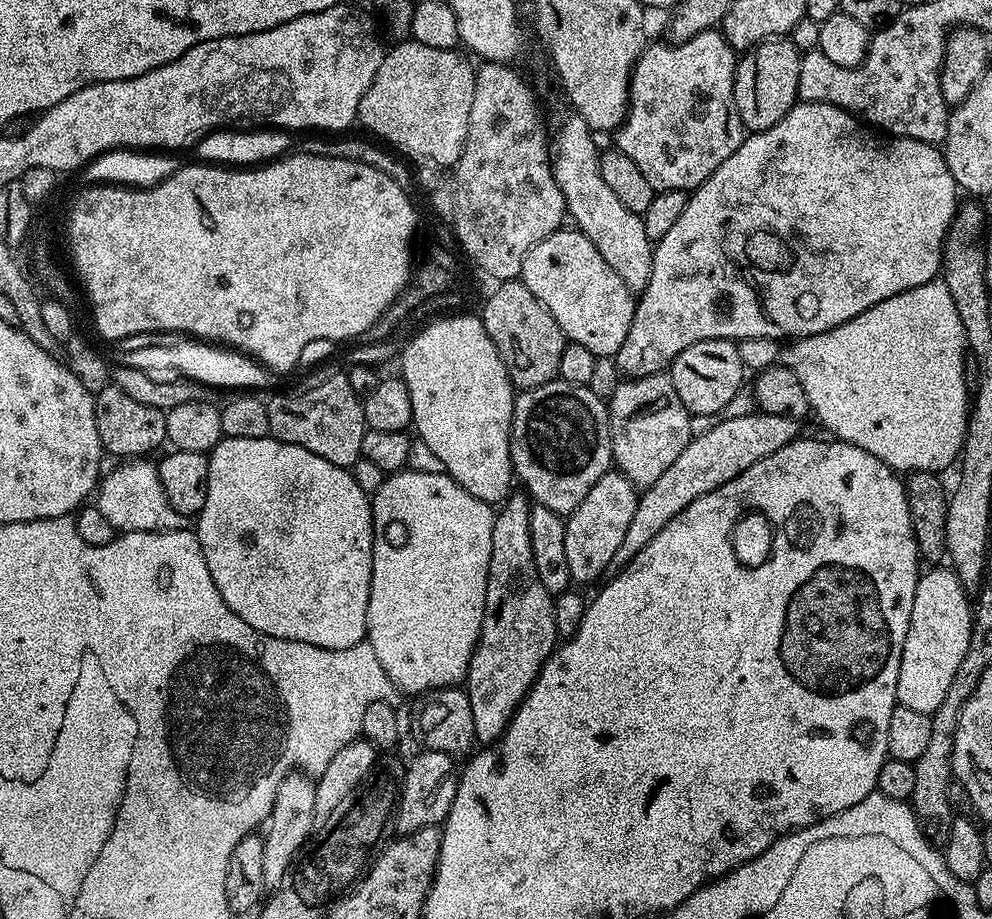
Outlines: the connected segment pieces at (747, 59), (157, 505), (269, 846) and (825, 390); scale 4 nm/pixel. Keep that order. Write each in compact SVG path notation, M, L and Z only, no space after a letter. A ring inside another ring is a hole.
M773 38L747 49L736 65L736 81L732 102L749 133L761 132L774 126L797 103L798 66L801 52L788 38Z
M132 458L120 462L112 473L99 481L98 491L94 496L94 506L102 510L102 515L110 521L117 533L125 532L169 532L188 528L189 517L178 514L162 490L160 469L148 458ZM108 476L108 477L107 477Z
M298 770L287 775L279 784L263 833L262 874L265 887L273 888L280 884L286 870L311 837L315 793L315 781Z
M937 278L926 282L922 286L914 286L902 294L894 294L894 298L886 298L886 302L878 302L878 306L870 306L858 318L850 318L850 322L842 322L842 326L834 326L834 330L826 330L822 334L799 337L783 349L783 363L794 374L798 374L798 382L806 390L808 407L829 428L831 435L837 440L844 440L848 444L858 446L874 458L878 458L886 466L890 466L897 474L910 472L935 472L940 468L948 468L957 463L960 449L964 443L966 426L968 425L968 409L970 407L970 393L966 388L963 376L963 364L966 359L966 345L962 318L958 318L958 310L954 310L954 298L950 298L950 290L946 290L943 279Z

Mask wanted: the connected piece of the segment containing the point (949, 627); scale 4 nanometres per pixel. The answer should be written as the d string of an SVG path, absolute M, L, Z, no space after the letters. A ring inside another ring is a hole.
M932 566L921 575L914 590L914 610L910 610L910 626L902 646L898 674L896 675L896 702L910 706L910 710L931 713L938 710L958 665L966 658L972 633L974 604L956 573L948 566Z

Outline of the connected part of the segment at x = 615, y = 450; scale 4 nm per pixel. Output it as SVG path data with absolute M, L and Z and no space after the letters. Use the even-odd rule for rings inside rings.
M671 375L637 376L621 381L612 392L612 400L607 401L608 428L612 431L612 462L637 490L643 490L654 486L659 476L678 459L678 454L686 450L694 435L694 420L684 409L682 398L678 398L678 390L674 390Z

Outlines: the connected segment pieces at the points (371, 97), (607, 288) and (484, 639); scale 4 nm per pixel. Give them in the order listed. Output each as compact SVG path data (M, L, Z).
M411 38L396 42L393 48L389 47L385 51L384 60L378 66L378 74L374 74L374 82L370 82L370 90L366 90L362 98L359 123L364 123L373 132L373 137L381 136L376 138L396 144L395 151L409 161L416 164L430 162L445 170L457 165L468 137L470 105L474 103L476 85L476 68L471 64L473 61L467 55L459 56L458 53L451 48L434 50L434 46L422 46L422 42Z
M557 230L534 245L525 255L519 279L550 310L554 322L558 322L571 343L586 346L597 358L612 358L626 342L636 309L634 293L610 270L606 258L594 250L594 242L579 230Z
M513 491L512 495L499 505L494 515L494 534L490 534L490 570L486 582L486 606L482 618L480 640L470 658L466 691L470 698L470 711L474 714L474 734L481 745L491 746L508 729L508 724L532 684L540 668L558 647L558 637L554 626L553 596L542 586L538 578L538 566L534 566L534 550L530 546L530 514L532 504L523 491Z

